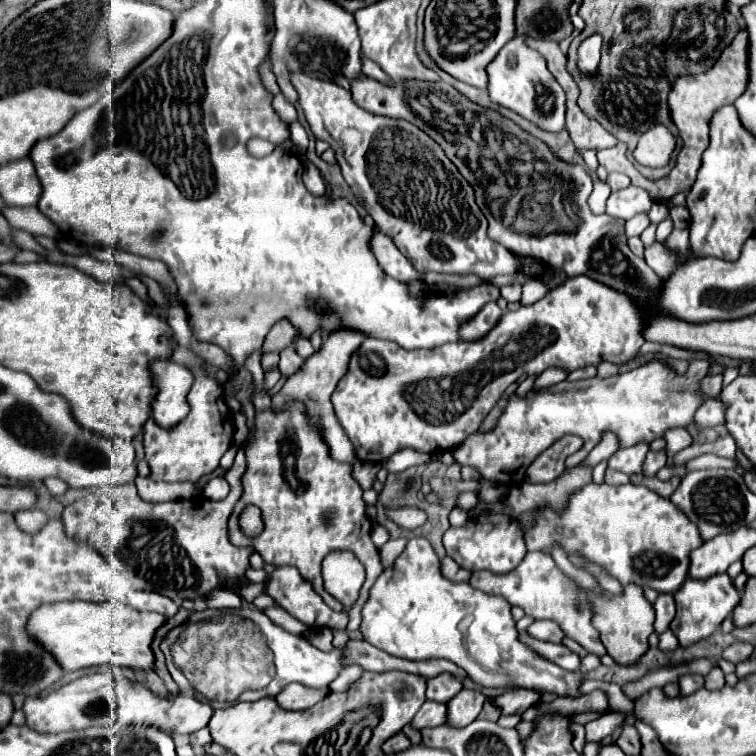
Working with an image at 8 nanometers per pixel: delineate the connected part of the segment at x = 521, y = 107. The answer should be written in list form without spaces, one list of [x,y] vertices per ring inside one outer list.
[[[515,36],[509,40],[495,60],[489,64],[489,96],[491,102],[505,106],[543,130],[559,132],[565,126],[565,92],[553,80],[553,74],[545,66],[545,58],[525,44],[527,36]]]

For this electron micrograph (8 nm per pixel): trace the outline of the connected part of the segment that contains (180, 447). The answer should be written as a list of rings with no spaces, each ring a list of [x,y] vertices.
[[[193,368],[193,386],[187,396],[191,412],[177,426],[165,430],[151,418],[145,432],[145,460],[151,468],[149,478],[155,482],[197,482],[201,476],[217,470],[221,456],[233,442],[233,414],[223,398],[223,386],[203,368]]]

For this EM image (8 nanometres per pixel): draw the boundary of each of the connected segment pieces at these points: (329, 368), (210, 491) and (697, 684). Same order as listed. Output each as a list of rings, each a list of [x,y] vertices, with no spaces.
[[[337,330],[337,332],[331,332],[325,336],[325,342],[321,346],[319,352],[315,352],[313,356],[309,356],[305,360],[305,366],[293,374],[285,384],[283,388],[271,396],[271,408],[275,412],[281,412],[285,406],[289,406],[291,402],[301,402],[305,404],[305,414],[307,414],[307,420],[309,420],[309,426],[315,428],[321,436],[321,440],[327,444],[329,448],[329,454],[333,460],[337,462],[349,462],[353,464],[355,462],[355,452],[353,452],[353,444],[349,442],[349,438],[345,436],[341,424],[337,422],[335,418],[335,412],[333,412],[333,406],[331,406],[331,392],[333,388],[337,386],[339,378],[345,374],[345,364],[349,364],[349,356],[353,352],[353,348],[357,348],[357,344],[361,344],[361,340],[365,340],[363,334],[359,332],[353,332],[353,330]]]
[[[213,478],[205,488],[203,488],[203,496],[209,500],[223,500],[229,494],[229,488],[223,488],[225,480],[221,478]]]
[[[687,674],[687,676],[679,678],[679,696],[689,696],[689,694],[697,692],[699,688],[703,688],[703,676]]]

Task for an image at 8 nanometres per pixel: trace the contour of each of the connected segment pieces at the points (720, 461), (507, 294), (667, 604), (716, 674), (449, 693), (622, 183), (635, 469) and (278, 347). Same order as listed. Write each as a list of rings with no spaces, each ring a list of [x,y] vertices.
[[[703,454],[695,460],[691,460],[691,464],[687,466],[687,470],[707,470],[707,468],[735,468],[737,464],[731,458],[722,458],[719,456],[711,456],[711,454]]]
[[[513,282],[513,284],[507,284],[501,288],[501,296],[507,300],[507,302],[517,302],[521,298],[521,284],[519,282]]]
[[[659,594],[659,598],[653,604],[657,622],[655,622],[655,632],[665,632],[671,624],[671,620],[675,618],[675,600],[673,594]]]
[[[715,666],[707,676],[705,676],[705,688],[707,690],[717,690],[717,688],[723,688],[725,686],[725,676],[721,672],[719,666]]]
[[[439,674],[431,680],[427,680],[427,700],[433,700],[433,702],[449,702],[459,690],[463,688],[463,684],[457,680],[457,676],[453,674]]]
[[[611,172],[611,174],[607,176],[607,184],[609,184],[609,186],[611,186],[611,190],[615,192],[615,190],[621,190],[621,188],[627,188],[631,182],[629,182],[629,178],[627,178],[625,174]]]
[[[637,442],[635,446],[621,448],[609,458],[609,468],[625,472],[629,476],[633,474],[643,476],[643,460],[647,450],[649,450],[649,442]]]
[[[281,320],[277,322],[271,332],[265,336],[265,342],[261,346],[261,354],[267,354],[267,352],[281,352],[285,350],[291,342],[295,340],[295,328],[287,322],[287,320]]]

